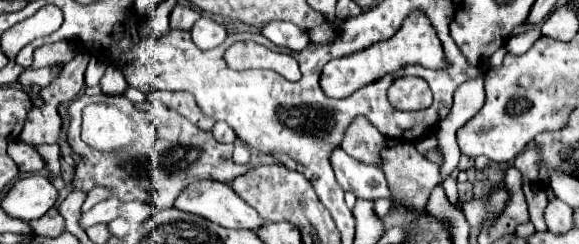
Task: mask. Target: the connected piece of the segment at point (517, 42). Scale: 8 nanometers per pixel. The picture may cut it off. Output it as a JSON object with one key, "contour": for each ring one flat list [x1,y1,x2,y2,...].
{"contour":[[537,27,535,29,527,29,527,31,511,37,507,41,507,49,513,49,513,53,521,55,521,53,525,53,535,43,537,37,541,37,541,31]]}

